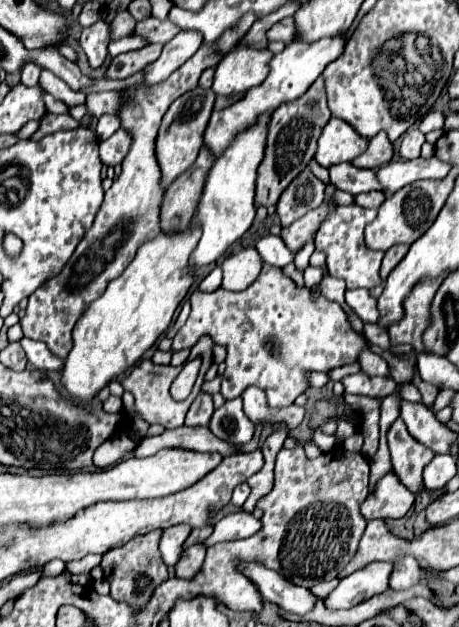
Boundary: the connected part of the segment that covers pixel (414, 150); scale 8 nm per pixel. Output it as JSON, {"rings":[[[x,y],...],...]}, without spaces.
{"rings":[[[414,125],[412,129],[408,129],[402,137],[402,143],[400,143],[400,149],[398,149],[398,155],[404,159],[404,161],[410,161],[410,159],[416,159],[420,157],[420,147],[424,143],[424,133],[418,131],[418,127]]]}

